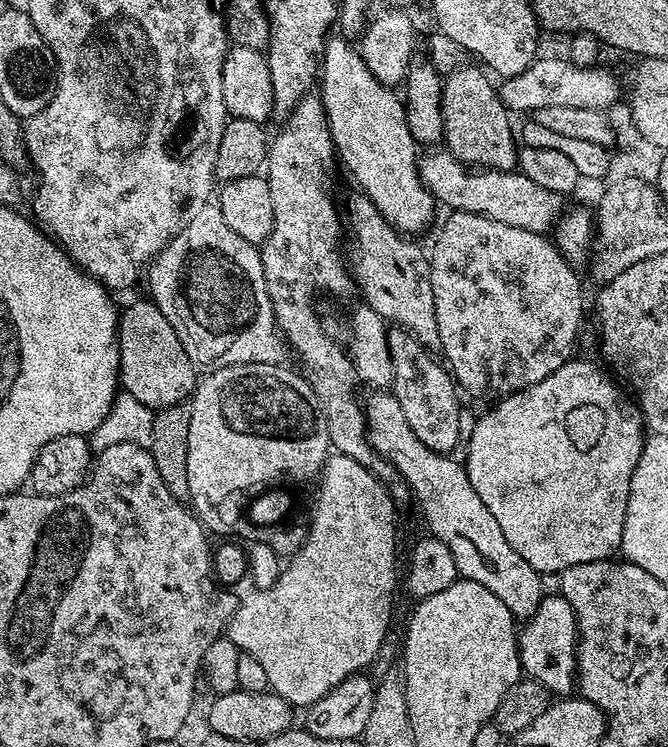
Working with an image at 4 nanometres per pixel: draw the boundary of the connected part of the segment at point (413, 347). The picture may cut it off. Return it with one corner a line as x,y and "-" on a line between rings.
393,327
389,331
388,345
394,366
390,391
402,406
402,414
406,414
410,430
414,430
416,437
430,450
441,454
451,453
451,448
462,440
460,400
456,397
458,385
451,371
402,328

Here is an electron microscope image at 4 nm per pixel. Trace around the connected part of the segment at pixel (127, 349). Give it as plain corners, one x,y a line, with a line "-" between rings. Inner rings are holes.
151,299
136,300
118,316
120,345
120,384
138,402
150,409
169,408
183,404
196,391
197,365
186,354
174,326
166,322
166,314

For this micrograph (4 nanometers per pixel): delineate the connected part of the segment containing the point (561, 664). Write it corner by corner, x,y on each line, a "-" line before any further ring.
545,595
538,610
534,610
534,614
523,621
518,632
518,643
520,667
527,679
536,680
546,686
549,693
560,698
567,697
571,693
568,691
576,688
576,615
564,596

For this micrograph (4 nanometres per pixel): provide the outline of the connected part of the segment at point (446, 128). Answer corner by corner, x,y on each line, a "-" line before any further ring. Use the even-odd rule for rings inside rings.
475,67
455,68
443,77
440,98
443,143
461,164
473,169
513,171
518,164
518,140
514,135
514,124
512,128
508,121
510,113
500,101
497,85
488,81
489,73
483,67

